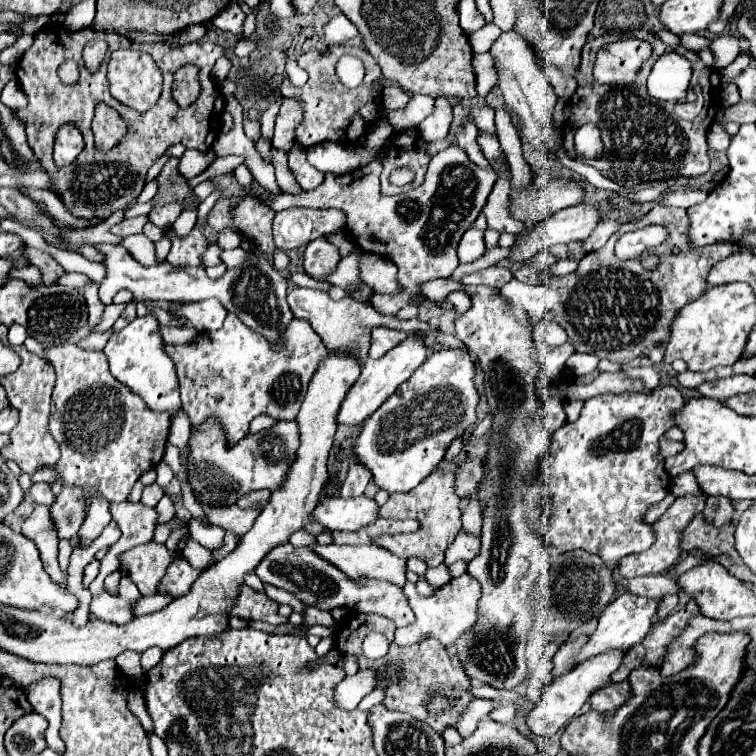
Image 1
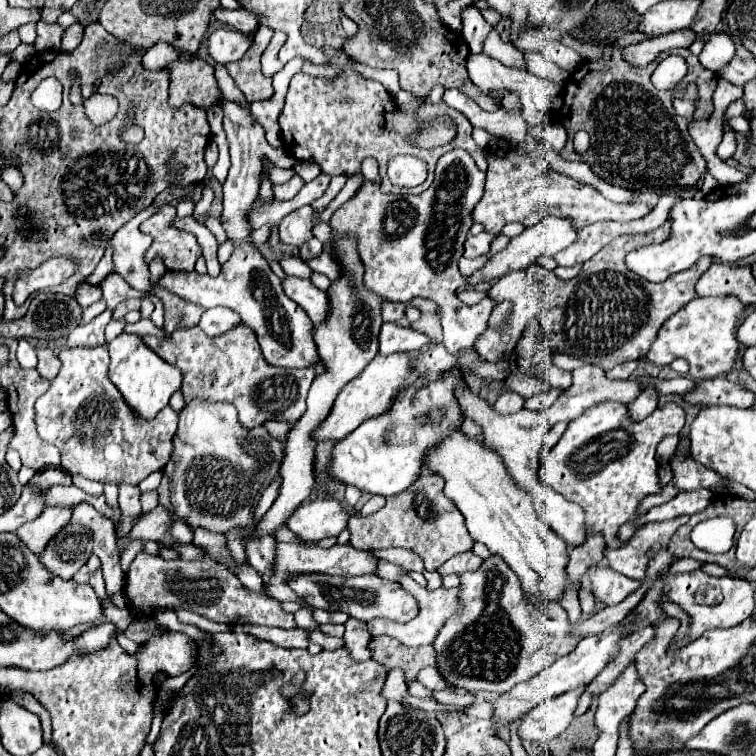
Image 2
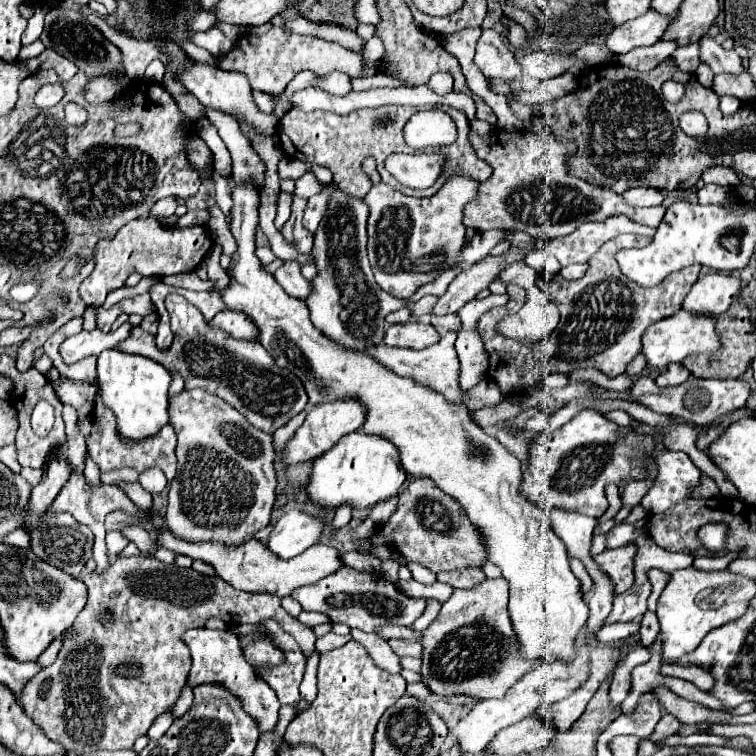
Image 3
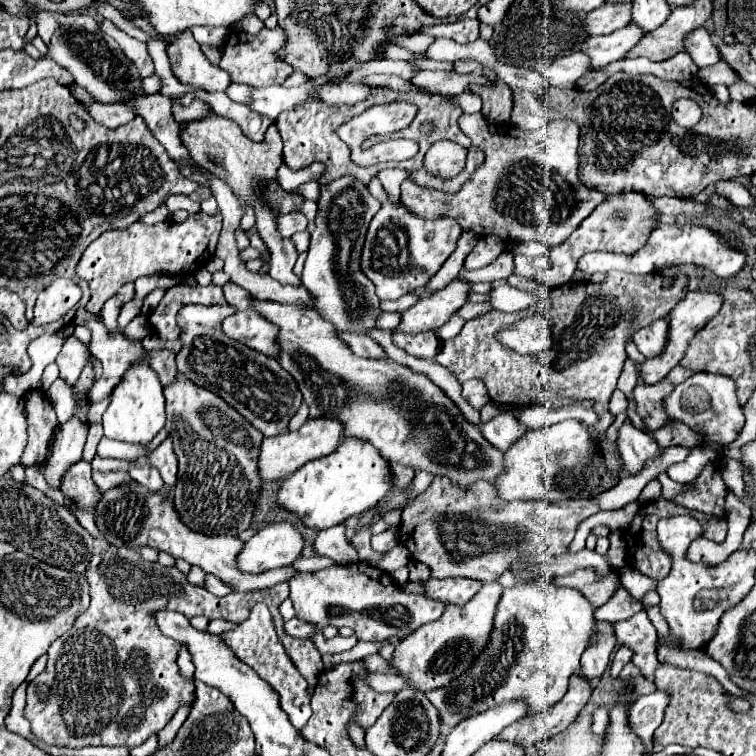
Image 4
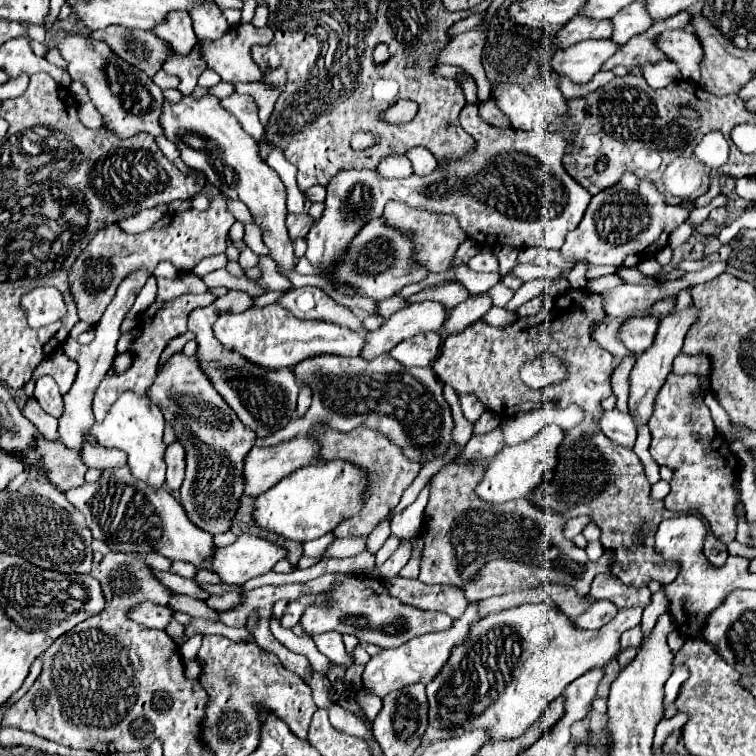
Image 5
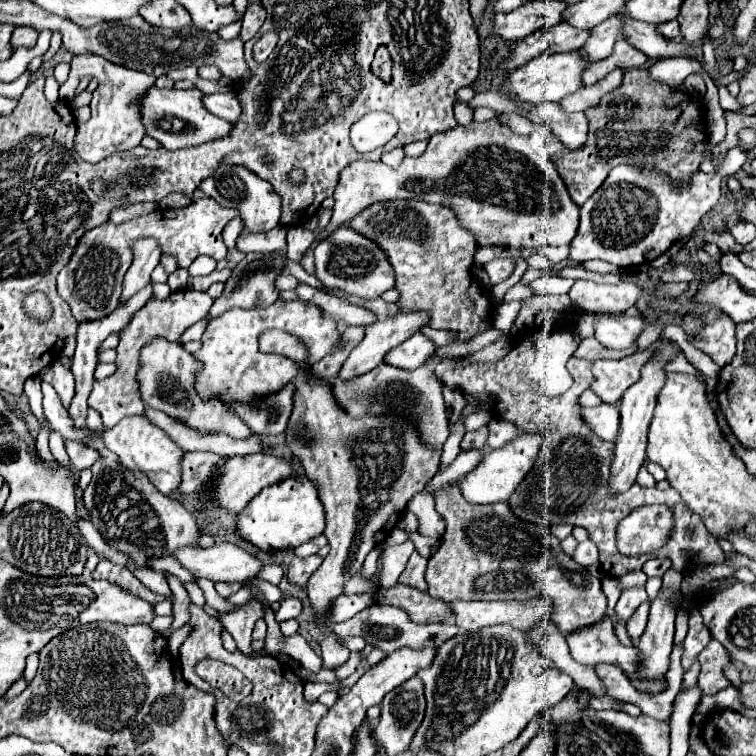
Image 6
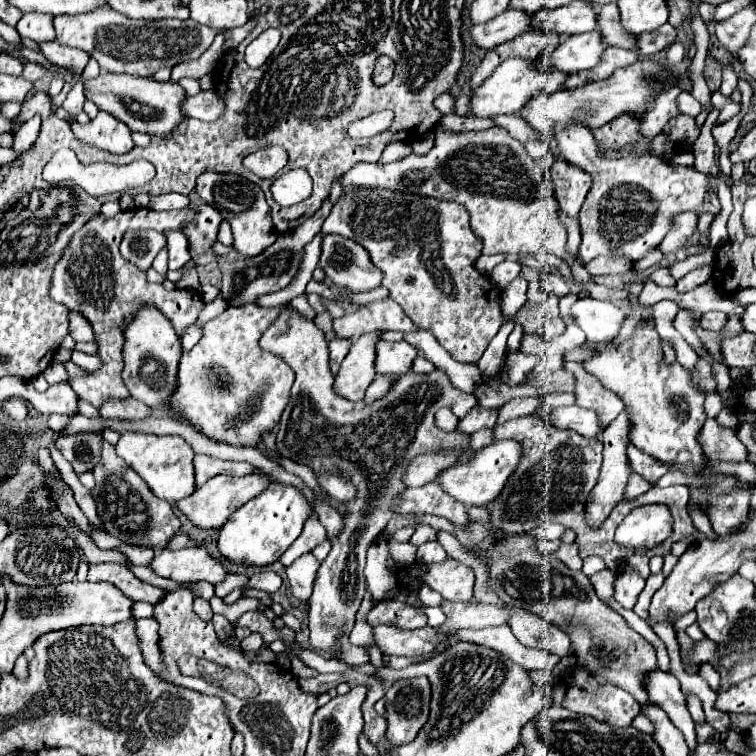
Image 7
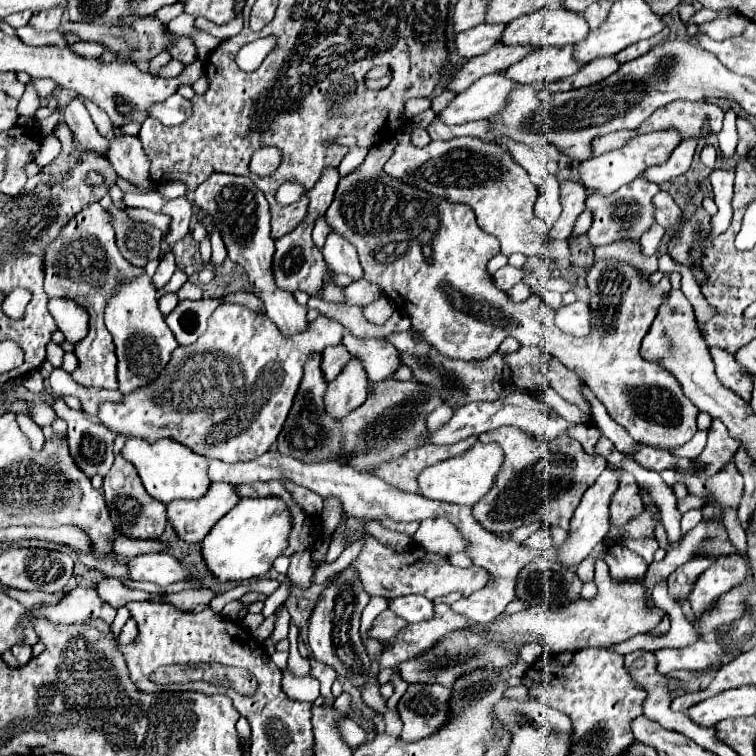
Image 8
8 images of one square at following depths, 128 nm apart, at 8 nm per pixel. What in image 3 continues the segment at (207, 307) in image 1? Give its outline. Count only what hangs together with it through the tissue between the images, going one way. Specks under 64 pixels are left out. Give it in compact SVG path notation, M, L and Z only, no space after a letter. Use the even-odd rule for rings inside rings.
M224 310L220 314L216 314L210 322L208 322L212 328L222 328L224 332L228 332L232 338L256 338L258 336L258 330L256 326L252 324L252 320L242 314L242 312L230 312L230 310Z

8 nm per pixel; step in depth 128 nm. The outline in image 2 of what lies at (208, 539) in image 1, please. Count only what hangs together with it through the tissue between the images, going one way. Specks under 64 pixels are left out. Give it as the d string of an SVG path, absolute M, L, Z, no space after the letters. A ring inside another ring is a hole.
M206 550L198 560L164 560L162 556L152 556L138 552L130 570L126 574L126 596L134 608L134 616L146 616L152 608L188 608L194 612L204 612L210 620L226 620L226 624L264 624L278 628L294 628L294 616L280 608L280 602L258 594L242 586L238 576L222 562L212 558Z

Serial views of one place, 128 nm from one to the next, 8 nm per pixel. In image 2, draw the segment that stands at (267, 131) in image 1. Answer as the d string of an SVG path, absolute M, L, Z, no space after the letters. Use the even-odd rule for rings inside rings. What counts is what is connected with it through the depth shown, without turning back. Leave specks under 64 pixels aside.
M274 32L269 45L261 57L261 70L265 76L272 78L283 68L283 64L278 60L278 52L285 41L286 34L284 34L284 32Z

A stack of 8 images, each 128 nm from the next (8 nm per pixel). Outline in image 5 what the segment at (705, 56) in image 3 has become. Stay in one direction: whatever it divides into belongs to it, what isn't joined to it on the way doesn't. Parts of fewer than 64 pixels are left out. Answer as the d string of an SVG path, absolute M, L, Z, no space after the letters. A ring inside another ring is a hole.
M664 30L658 38L658 46L670 60L678 64L684 80L700 82L700 64L704 50L694 30Z

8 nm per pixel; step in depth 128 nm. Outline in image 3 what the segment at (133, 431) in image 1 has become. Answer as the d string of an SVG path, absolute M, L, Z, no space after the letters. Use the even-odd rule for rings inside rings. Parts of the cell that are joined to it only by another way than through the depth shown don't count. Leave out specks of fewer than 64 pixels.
M60 376L58 386L56 386L56 396L62 404L70 404L78 410L78 430L86 438L86 452L98 464L100 472L110 472L116 468L134 468L136 472L144 472L148 468L160 468L164 470L166 478L172 480L176 474L176 434L172 430L172 424L164 424L162 430L150 438L144 440L130 440L124 438L118 432L116 426L116 416L112 410L104 406L104 400L100 396L100 386L92 380L72 380L66 376ZM40 400L32 412L32 430L38 436L46 436L52 430L52 424L54 424L54 408L46 400Z

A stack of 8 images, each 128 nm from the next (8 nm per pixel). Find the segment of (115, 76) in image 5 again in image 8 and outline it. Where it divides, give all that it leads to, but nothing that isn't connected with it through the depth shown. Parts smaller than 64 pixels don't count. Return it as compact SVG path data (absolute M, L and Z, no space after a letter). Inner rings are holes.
M114 126L114 138L110 138L108 142L110 142L108 158L114 170L118 172L118 176L138 186L154 186L148 182L150 160L144 156L144 150L138 138Z

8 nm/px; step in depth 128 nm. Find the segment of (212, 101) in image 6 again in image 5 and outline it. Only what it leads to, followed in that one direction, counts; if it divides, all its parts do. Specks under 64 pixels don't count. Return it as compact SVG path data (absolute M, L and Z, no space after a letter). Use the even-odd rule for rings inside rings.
M234 92L232 96L222 100L222 106L238 118L242 128L256 141L262 139L265 130L258 118L258 104L252 96L244 96L244 94Z

